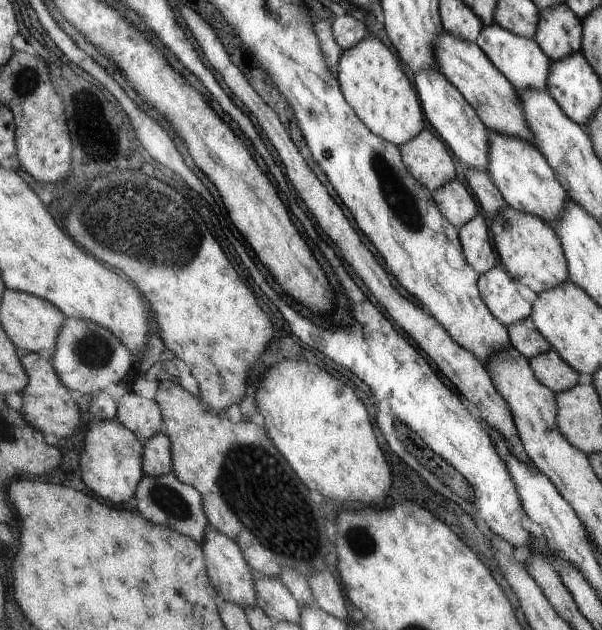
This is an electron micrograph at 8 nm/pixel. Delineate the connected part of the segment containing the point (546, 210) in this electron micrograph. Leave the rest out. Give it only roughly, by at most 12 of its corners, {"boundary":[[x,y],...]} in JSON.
{"boundary":[[489,130],[488,172],[508,205],[548,224],[564,185],[536,145]]}

